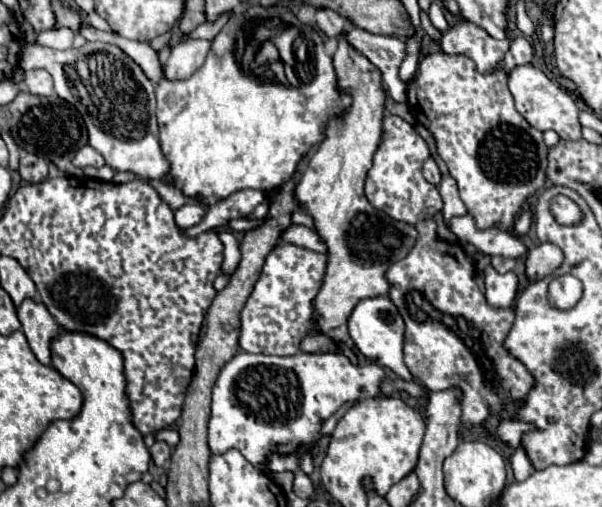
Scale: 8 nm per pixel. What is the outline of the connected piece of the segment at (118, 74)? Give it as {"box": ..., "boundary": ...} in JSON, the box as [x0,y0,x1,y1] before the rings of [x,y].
{"box":[19,42,169,180],"boundary":[[[87,42],[81,50],[53,50],[41,44],[27,44],[19,54],[19,66],[23,70],[31,70],[33,66],[37,66],[53,76],[55,92],[63,100],[79,108],[89,130],[89,144],[101,152],[107,166],[117,172],[131,172],[141,180],[165,180],[165,176],[169,174],[169,162],[159,146],[159,130],[155,120],[155,86],[125,52],[105,42]]]}

